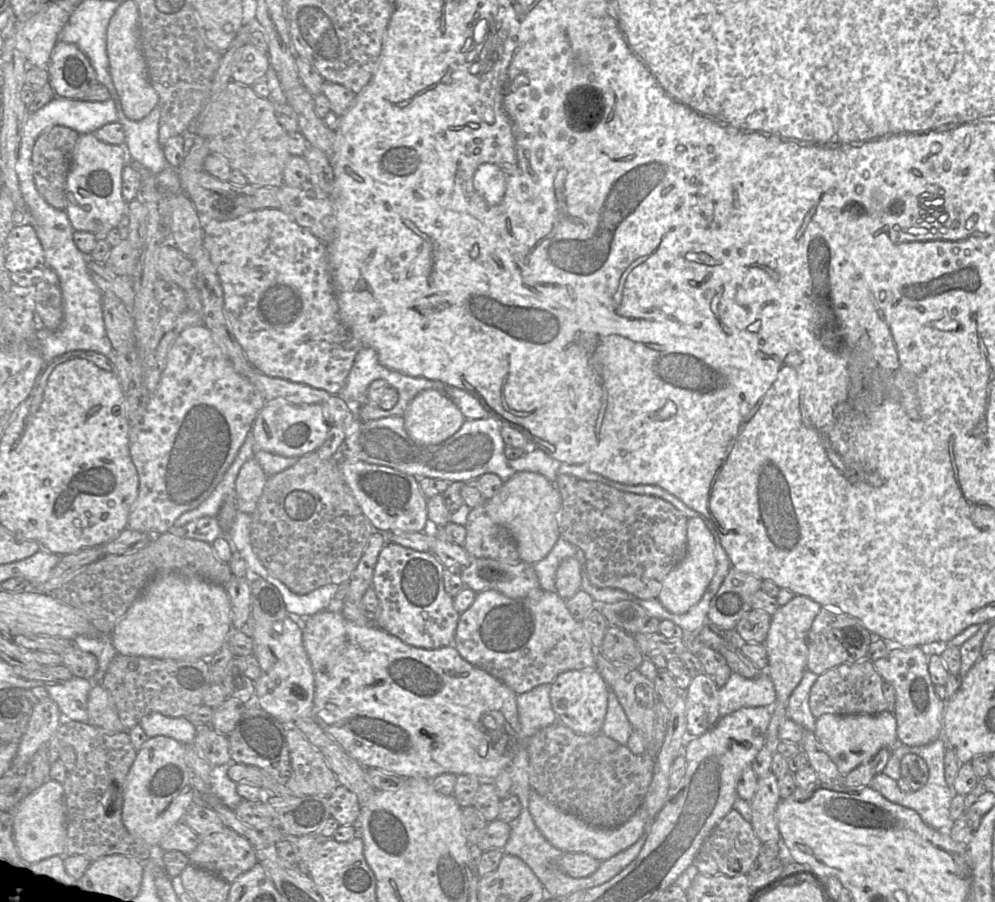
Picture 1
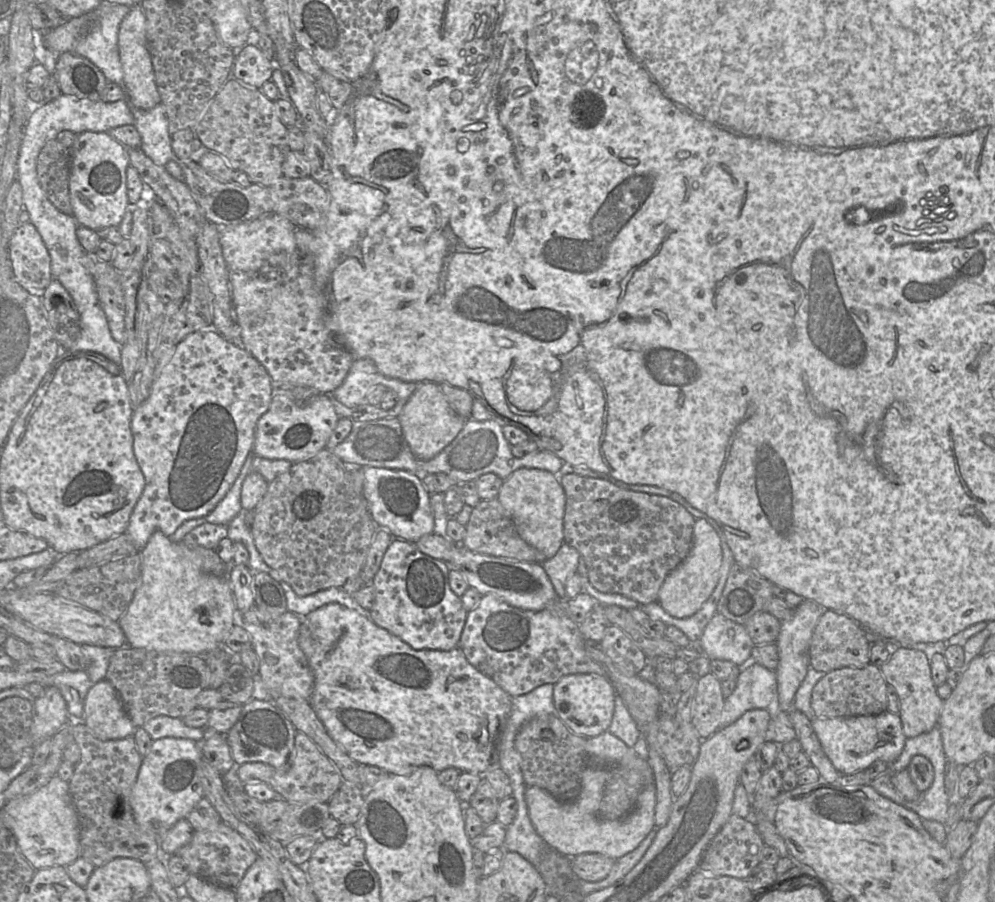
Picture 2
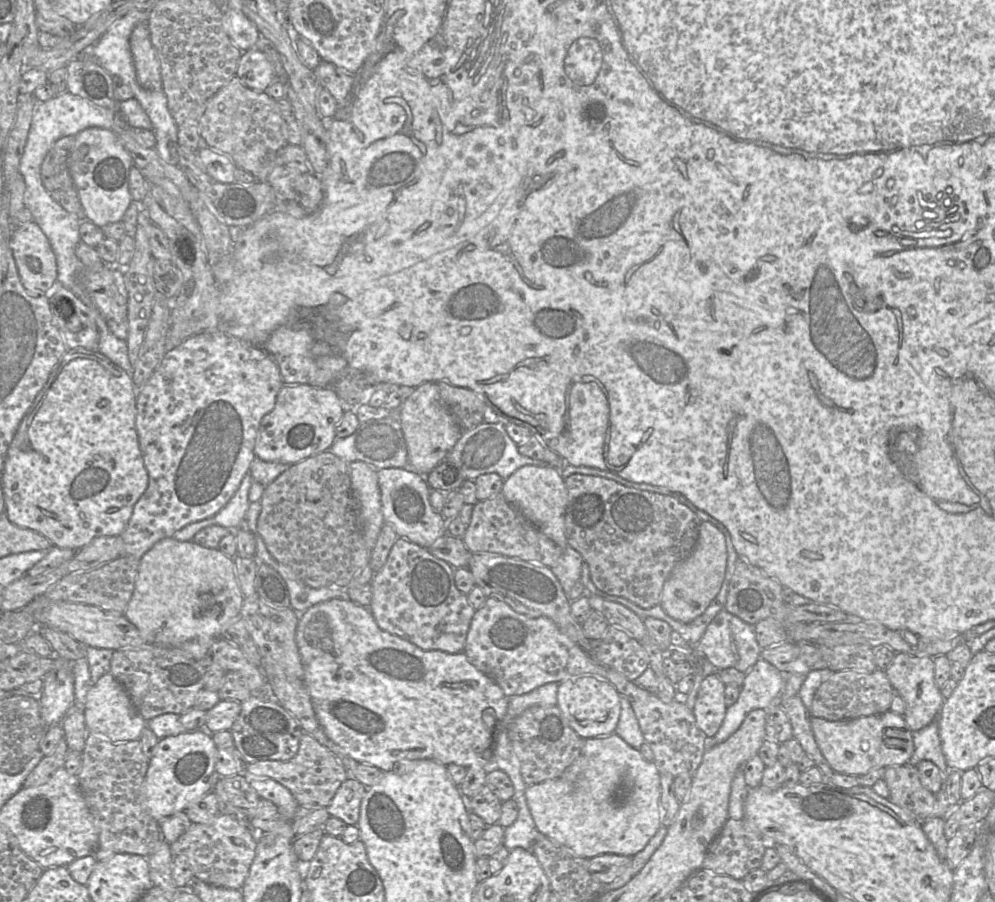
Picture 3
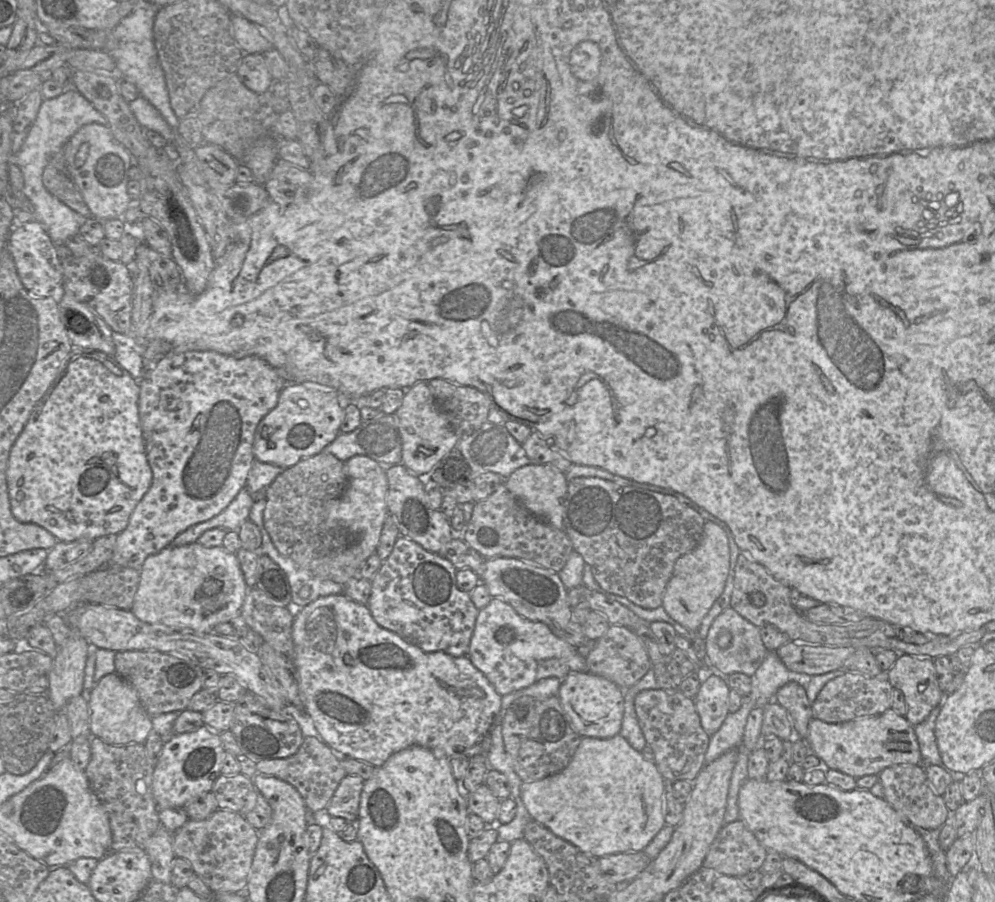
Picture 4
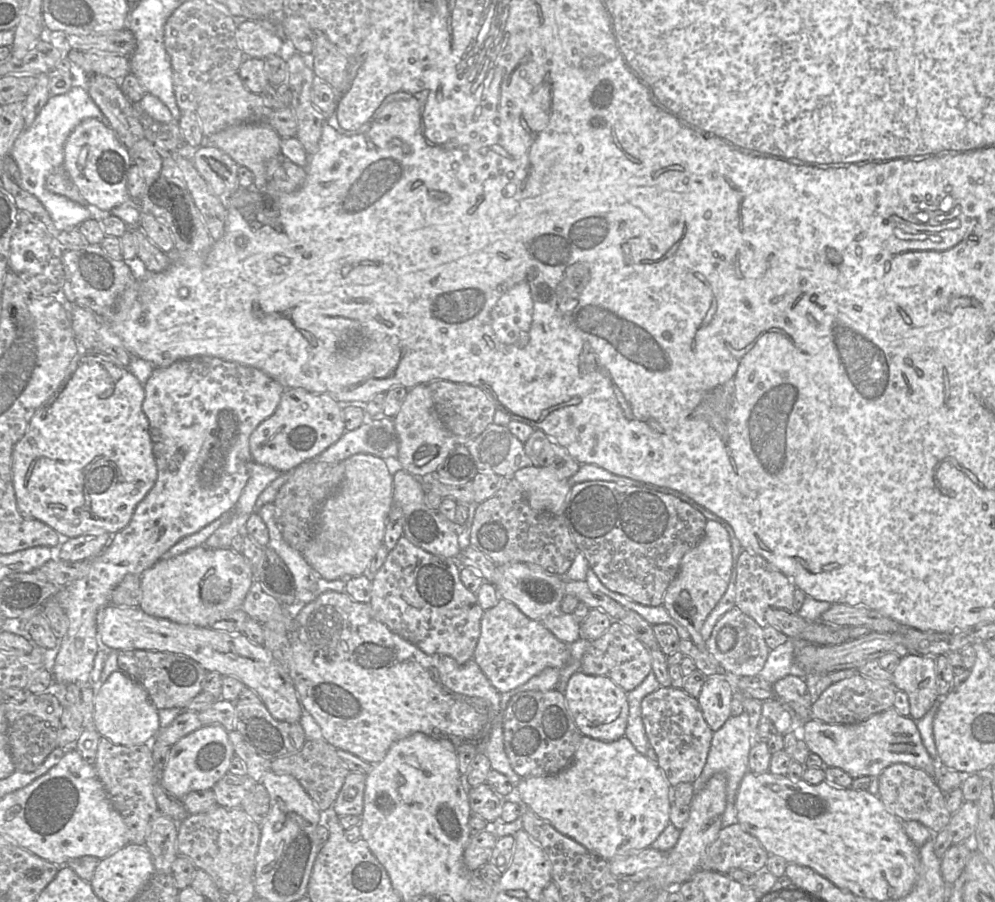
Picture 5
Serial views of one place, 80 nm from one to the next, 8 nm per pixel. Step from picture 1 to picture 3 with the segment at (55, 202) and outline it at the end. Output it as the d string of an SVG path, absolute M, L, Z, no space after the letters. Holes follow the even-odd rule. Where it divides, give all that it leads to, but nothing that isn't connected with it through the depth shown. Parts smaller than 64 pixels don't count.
M64 136L52 145L41 164L41 179L51 197L65 210L85 219L79 195L69 170L75 136Z

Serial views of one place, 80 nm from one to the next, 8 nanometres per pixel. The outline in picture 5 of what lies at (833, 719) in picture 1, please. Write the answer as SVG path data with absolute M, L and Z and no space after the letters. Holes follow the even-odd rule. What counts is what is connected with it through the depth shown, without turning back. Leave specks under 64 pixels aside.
M893 706L855 724L828 724L809 718L798 725L810 752L820 756L826 767L840 768L853 779L878 777L885 768L896 763L923 769L934 778L936 762L923 745L916 721L901 715Z

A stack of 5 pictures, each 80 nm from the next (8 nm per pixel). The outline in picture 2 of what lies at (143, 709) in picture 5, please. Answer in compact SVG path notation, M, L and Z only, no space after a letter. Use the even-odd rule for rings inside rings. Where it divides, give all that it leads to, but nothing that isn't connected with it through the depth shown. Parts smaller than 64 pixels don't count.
M107 680L89 689L83 709L84 724L100 740L117 740L132 736L136 728L124 711L114 687Z

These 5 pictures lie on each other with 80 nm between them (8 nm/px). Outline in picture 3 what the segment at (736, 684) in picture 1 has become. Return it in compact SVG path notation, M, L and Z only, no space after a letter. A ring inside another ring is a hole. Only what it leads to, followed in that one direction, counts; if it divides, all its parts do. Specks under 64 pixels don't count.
M763 658L746 673L738 700L727 707L725 718L712 737L705 739L705 751L726 741L752 710L769 708L785 687L785 674Z

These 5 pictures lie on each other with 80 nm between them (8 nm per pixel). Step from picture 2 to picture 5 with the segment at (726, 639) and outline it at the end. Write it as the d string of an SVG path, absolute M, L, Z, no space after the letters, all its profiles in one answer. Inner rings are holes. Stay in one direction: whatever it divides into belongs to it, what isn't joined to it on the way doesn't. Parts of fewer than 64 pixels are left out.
M733 607L719 618L713 627L709 639L706 641L706 648L719 663L722 671L730 678L757 676L764 667L770 652L770 648L767 646L764 639L763 628L754 619L743 613L737 607ZM725 626L730 626L735 629L736 642L730 650L723 652L717 646L717 637L719 631Z

